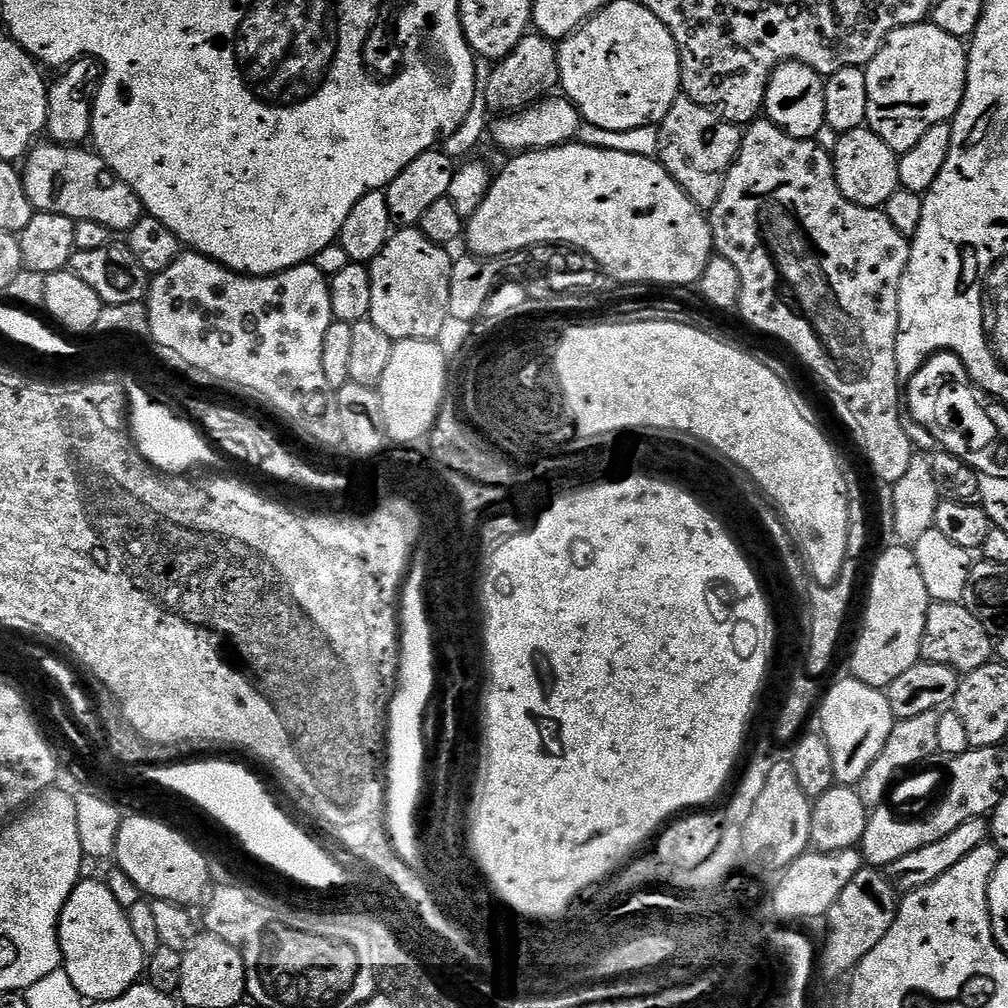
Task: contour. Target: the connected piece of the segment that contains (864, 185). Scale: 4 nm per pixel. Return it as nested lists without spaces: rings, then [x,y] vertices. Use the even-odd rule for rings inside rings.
[[[867,126],[843,133],[837,140],[840,141],[836,144],[836,152],[834,148],[836,181],[844,197],[858,206],[883,209],[890,194],[900,187],[897,153],[892,152],[890,146],[886,146],[886,142]]]

